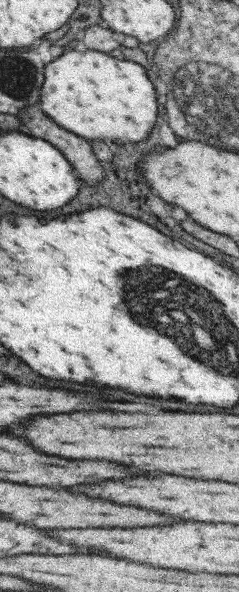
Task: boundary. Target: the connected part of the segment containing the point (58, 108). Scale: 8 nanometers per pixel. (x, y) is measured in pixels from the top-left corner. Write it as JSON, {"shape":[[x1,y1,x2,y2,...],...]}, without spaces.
{"shape":[[79,47,74,50,58,53,44,69,44,83,42,84,41,110,64,128,81,138,93,141,124,141,124,143,138,143,144,141,152,127,156,125,158,105,156,104,156,90,150,82,146,69,141,64,131,60,118,59,101,51,94,51]]}

